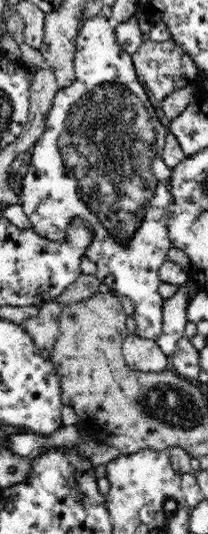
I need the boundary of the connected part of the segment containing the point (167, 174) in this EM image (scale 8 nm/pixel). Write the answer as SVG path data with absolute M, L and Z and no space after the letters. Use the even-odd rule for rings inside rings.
M94 16L86 21L79 33L76 41L76 50L74 52L73 67L75 70L75 80L72 85L67 88L58 89L56 96L52 102L52 108L46 114L45 128L42 136L38 138L31 151L31 160L26 176L23 178L21 192L19 194L19 202L28 215L28 221L32 223L32 230L43 236L44 238L61 243L67 239L67 229L71 226L74 218L86 220L94 229L94 238L90 242L90 246L86 248L86 254L97 269L95 275L101 280L100 283L107 284L113 292L118 295L129 296L134 303L135 309L133 312L134 320L136 321L136 332L142 338L156 340L163 329L163 304L164 299L159 293L161 278L159 275L160 266L164 264L166 254L172 247L172 241L168 238L167 219L171 202L171 192L169 180L171 179L171 168L164 162L163 148L165 147L165 136L169 131L160 123L156 116L156 108L152 105L152 100L148 99L148 94L144 89L143 83L139 80L131 55L124 52L116 40L114 32L114 24L111 20Z

